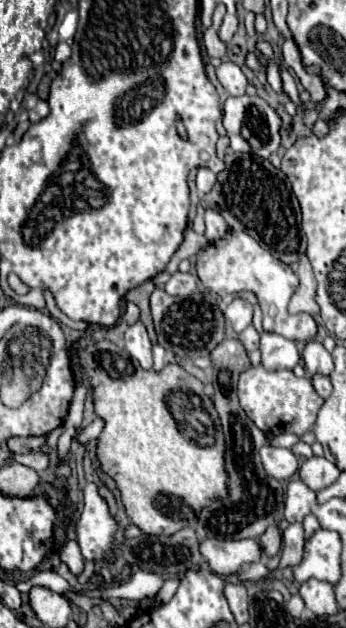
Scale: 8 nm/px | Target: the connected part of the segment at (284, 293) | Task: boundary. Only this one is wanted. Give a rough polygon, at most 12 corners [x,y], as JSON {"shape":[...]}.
{"shape":[[244,231],[196,255],[204,287],[252,291],[264,331],[304,343],[312,315],[288,313],[296,273]]}

